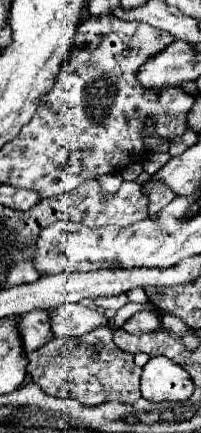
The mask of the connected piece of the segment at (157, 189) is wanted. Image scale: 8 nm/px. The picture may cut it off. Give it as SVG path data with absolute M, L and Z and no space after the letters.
M153 181L151 183L151 193L149 193L149 217L155 217L165 205L169 205L173 201L173 193L167 185L163 185L161 181Z

